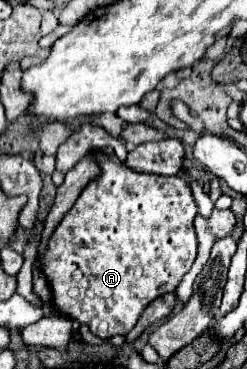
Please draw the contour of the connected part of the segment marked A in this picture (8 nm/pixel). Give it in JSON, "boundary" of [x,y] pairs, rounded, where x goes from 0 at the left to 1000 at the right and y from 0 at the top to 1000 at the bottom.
{"boundary":[[[381,407],[381,417],[397,417],[405,477],[348,499],[283,575],[219,618],[162,694],[162,726],[202,770],[219,840],[283,867],[356,878],[364,900],[421,921],[470,905],[510,911],[583,835],[640,802],[704,791],[745,743],[777,726],[802,669],[777,596],[802,558],[753,482],[567,472],[486,439],[470,417],[429,417],[421,407]]]}

